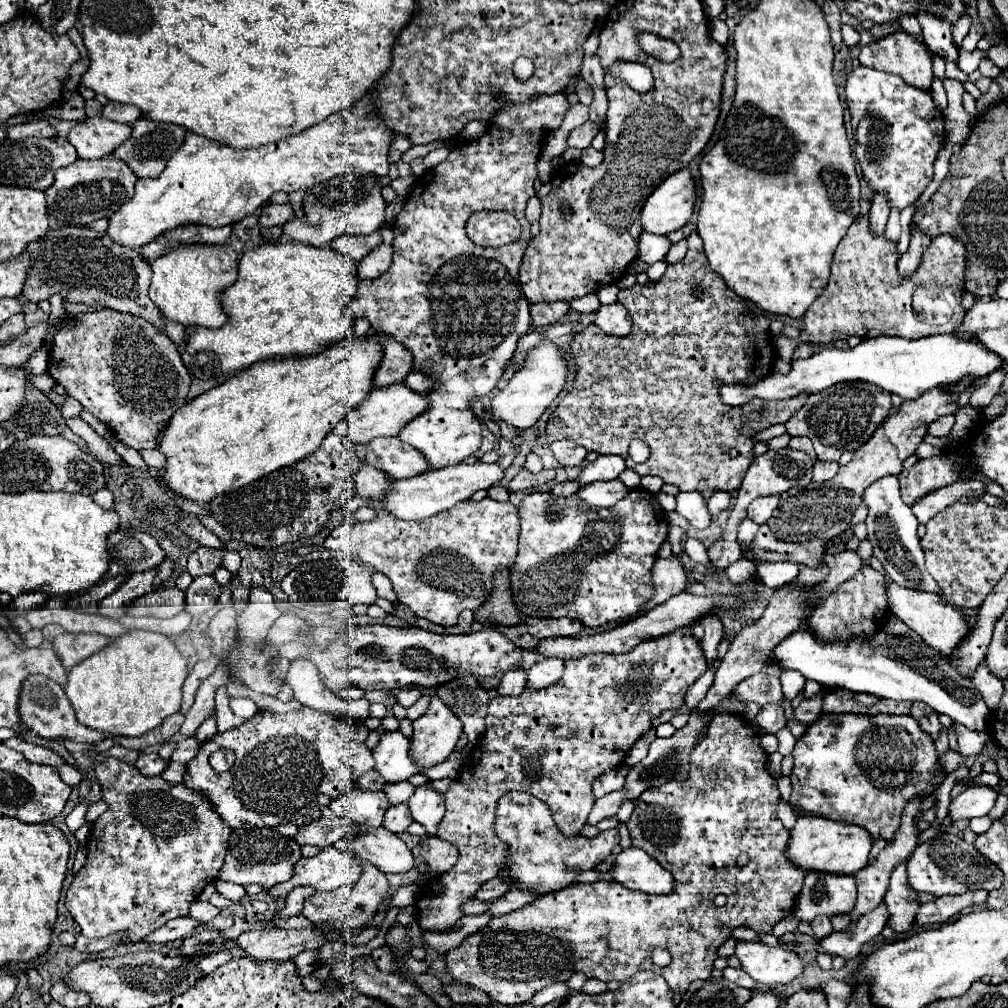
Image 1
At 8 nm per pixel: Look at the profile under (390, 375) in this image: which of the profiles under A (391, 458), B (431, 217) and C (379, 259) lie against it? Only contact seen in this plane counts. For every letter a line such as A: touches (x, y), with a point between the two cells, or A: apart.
A: apart
B: touches (402, 345)
C: apart

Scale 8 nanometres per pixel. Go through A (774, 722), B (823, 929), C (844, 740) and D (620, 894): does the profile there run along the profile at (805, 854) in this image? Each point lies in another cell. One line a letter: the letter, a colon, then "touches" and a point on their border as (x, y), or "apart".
A: apart
B: apart
C: touches (839, 821)
D: touches (787, 858)

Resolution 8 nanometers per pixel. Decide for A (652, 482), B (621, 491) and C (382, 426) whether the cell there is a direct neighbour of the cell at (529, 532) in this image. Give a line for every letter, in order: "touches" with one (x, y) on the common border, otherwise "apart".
A: touches (647, 490)
B: touches (600, 506)
C: apart

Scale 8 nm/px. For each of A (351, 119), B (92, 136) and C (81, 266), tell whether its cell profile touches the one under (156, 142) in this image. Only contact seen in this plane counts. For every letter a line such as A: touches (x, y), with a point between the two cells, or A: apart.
A: touches (166, 161)
B: touches (124, 141)
C: apart

